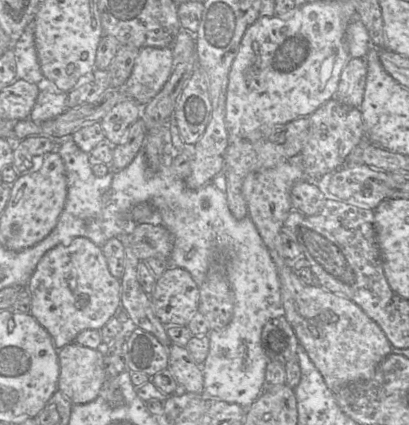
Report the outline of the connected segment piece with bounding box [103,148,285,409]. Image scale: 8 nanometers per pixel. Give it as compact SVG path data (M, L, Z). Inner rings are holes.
M141 148L128 166L114 171L110 190L103 195L103 203L106 203L103 206L120 200L128 200L130 207L138 204L151 206L173 238L168 266L188 271L198 286L213 265L220 263L224 266L234 296L233 314L225 327L208 333L209 352L201 367L203 394L247 409L263 391L269 361L261 343L263 326L270 319L285 316L277 270L250 216L238 220L230 212L220 178L191 190L183 179L172 174L173 155L164 153L159 169L152 171Z

